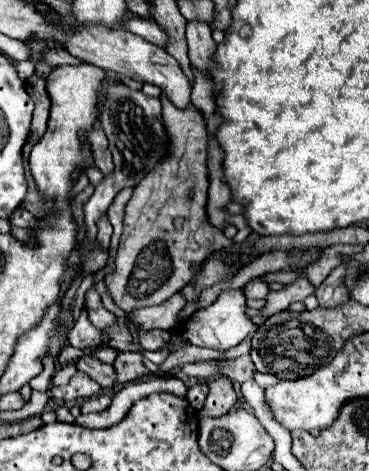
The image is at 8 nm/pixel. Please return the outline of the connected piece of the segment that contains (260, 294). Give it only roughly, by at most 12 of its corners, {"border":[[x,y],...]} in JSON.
{"border":[[259,278],[247,284],[247,298],[263,300],[269,290]]}

